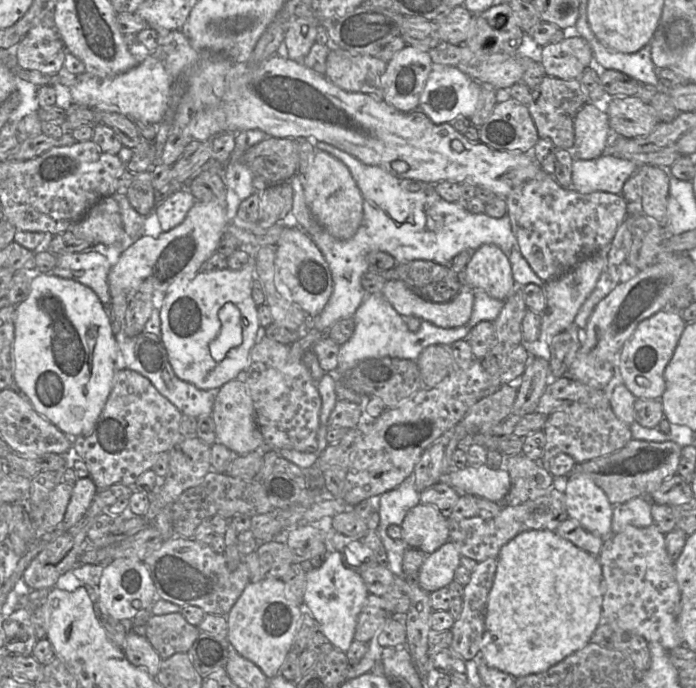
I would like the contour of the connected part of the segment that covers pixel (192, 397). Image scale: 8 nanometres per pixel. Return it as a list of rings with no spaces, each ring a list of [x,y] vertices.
[[[154,308],[143,331],[129,337],[124,330],[116,335],[118,355],[121,354],[124,368],[133,370],[146,377],[157,391],[168,399],[184,416],[191,416],[197,420],[211,416],[217,390],[201,390],[194,385],[180,380],[170,365],[167,352],[161,338],[160,310]]]

